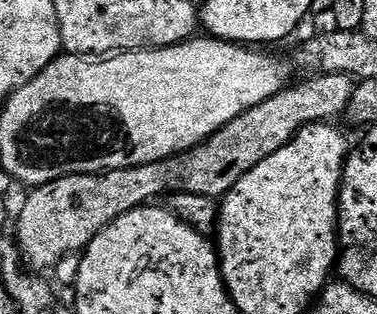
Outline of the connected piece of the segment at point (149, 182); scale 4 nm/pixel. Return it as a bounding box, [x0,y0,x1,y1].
[17,74,356,272]

